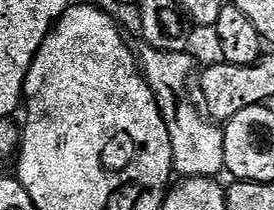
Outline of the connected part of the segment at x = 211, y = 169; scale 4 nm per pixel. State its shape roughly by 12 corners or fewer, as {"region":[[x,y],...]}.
{"region":[[134,43],[140,73],[168,120],[173,172],[224,171],[223,130],[186,103],[194,62]]}

